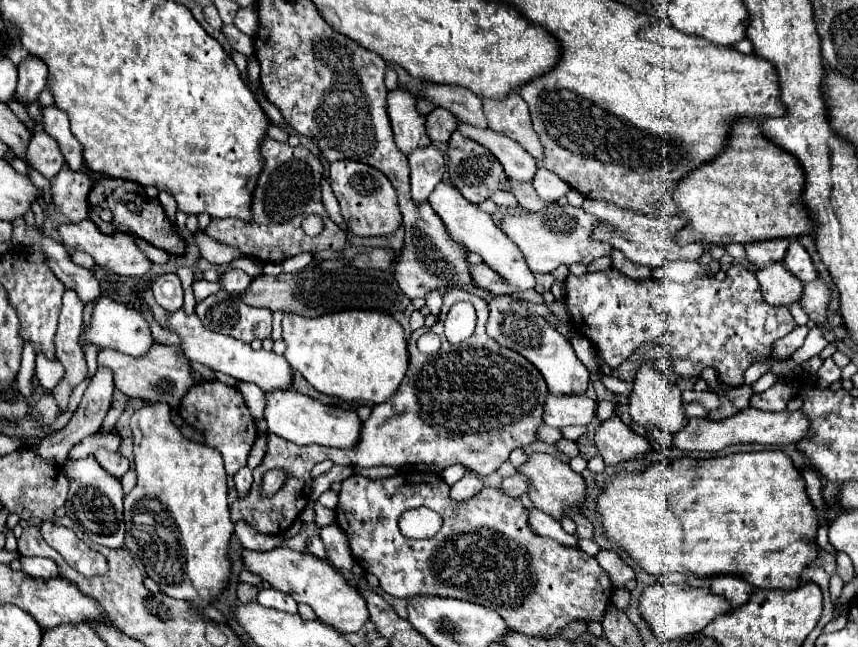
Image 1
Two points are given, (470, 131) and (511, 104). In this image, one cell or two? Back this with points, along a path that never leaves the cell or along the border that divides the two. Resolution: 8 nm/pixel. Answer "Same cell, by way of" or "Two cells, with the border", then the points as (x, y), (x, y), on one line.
Two cells, with the border (488, 128), (496, 131), (496, 133), (503, 133), (506, 137), (517, 141), (539, 162)

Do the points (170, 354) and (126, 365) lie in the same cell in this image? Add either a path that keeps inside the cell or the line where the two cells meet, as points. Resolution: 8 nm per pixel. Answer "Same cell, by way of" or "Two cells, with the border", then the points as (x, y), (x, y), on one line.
Same cell, by way of (148, 365)

